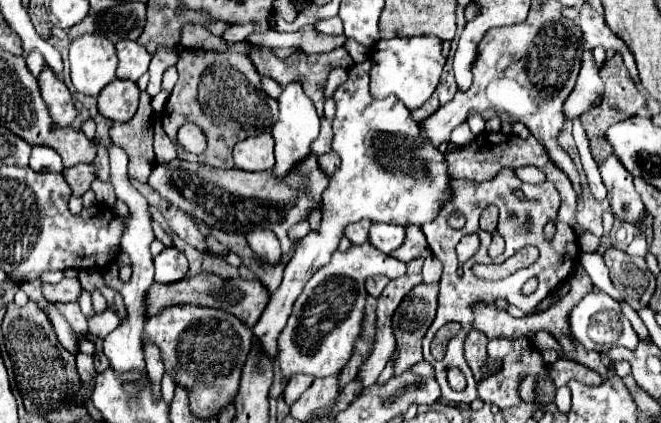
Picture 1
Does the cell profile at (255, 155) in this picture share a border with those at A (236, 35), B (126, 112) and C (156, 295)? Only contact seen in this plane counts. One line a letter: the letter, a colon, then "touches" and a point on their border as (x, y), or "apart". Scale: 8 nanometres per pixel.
A: apart
B: apart
C: apart

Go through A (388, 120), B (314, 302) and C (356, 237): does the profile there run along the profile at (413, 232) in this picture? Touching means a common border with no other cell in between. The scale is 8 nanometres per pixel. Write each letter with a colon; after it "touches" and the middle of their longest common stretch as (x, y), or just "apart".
A: touches (413, 223)
B: touches (397, 259)
C: apart

